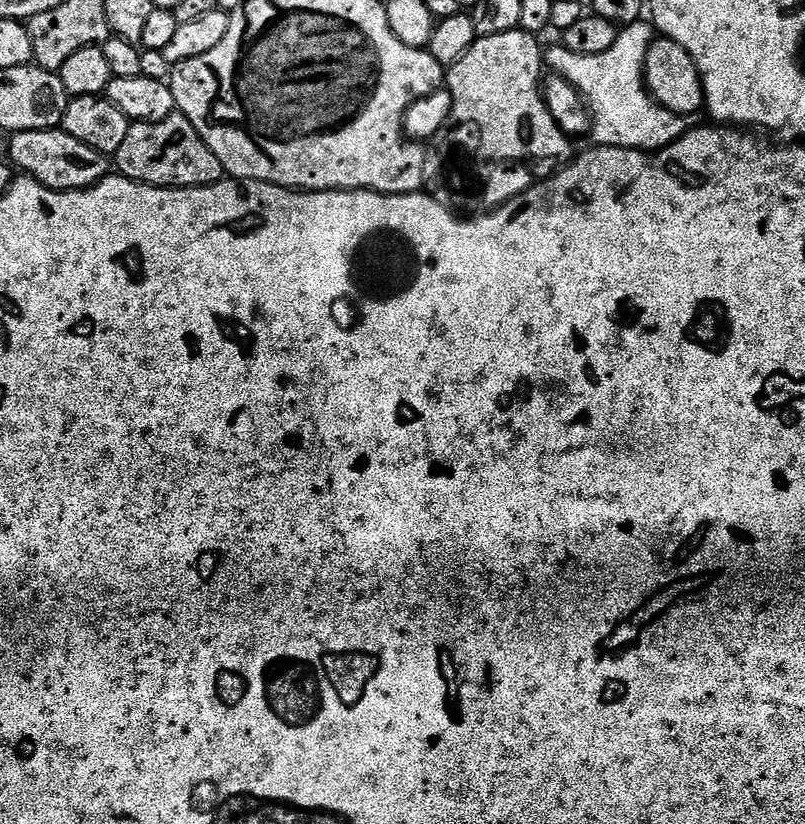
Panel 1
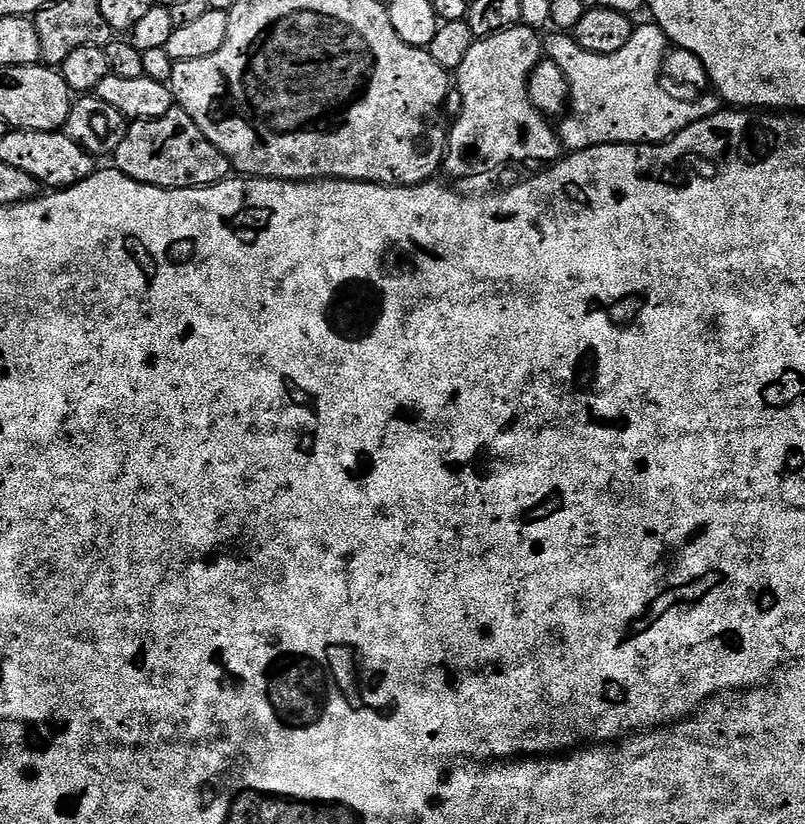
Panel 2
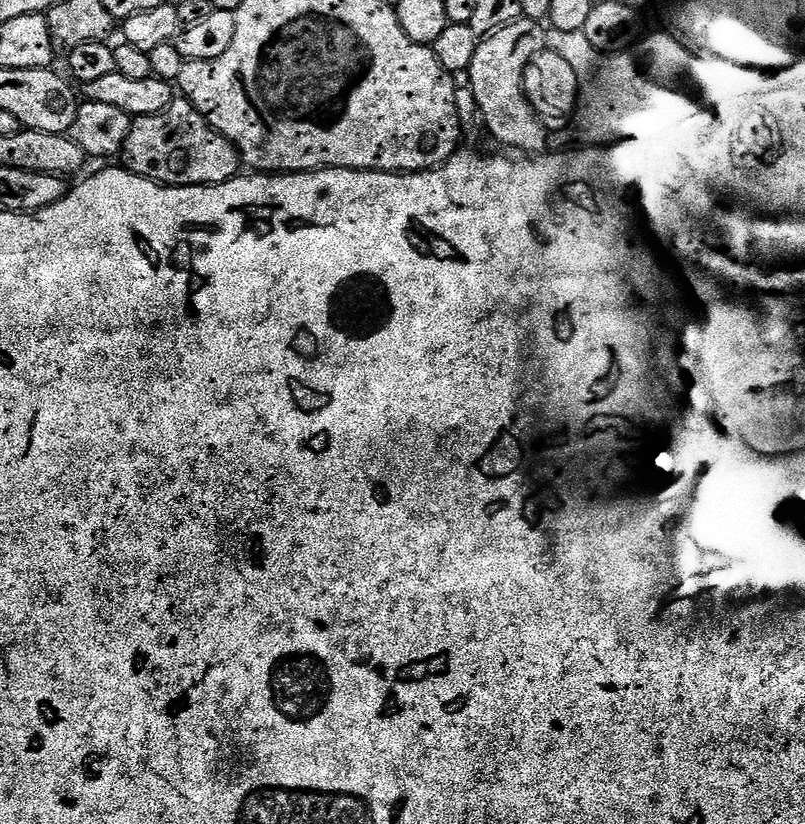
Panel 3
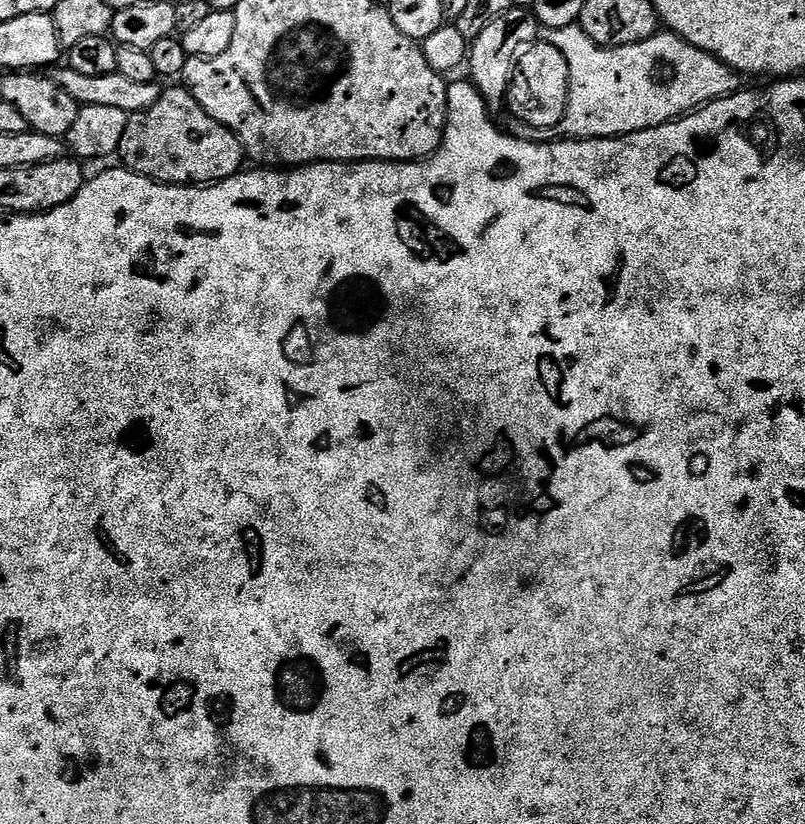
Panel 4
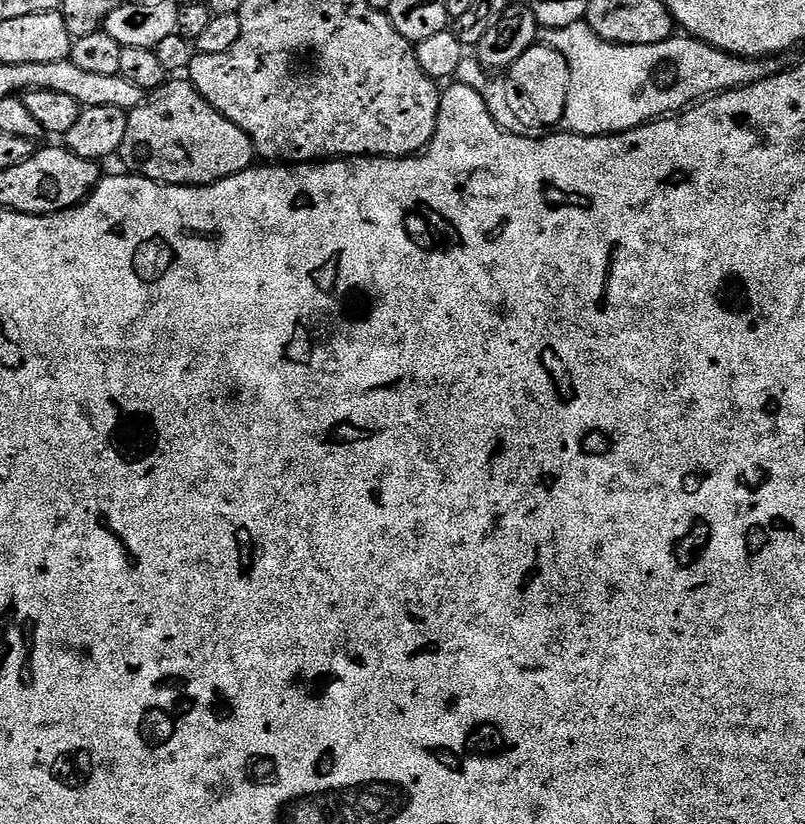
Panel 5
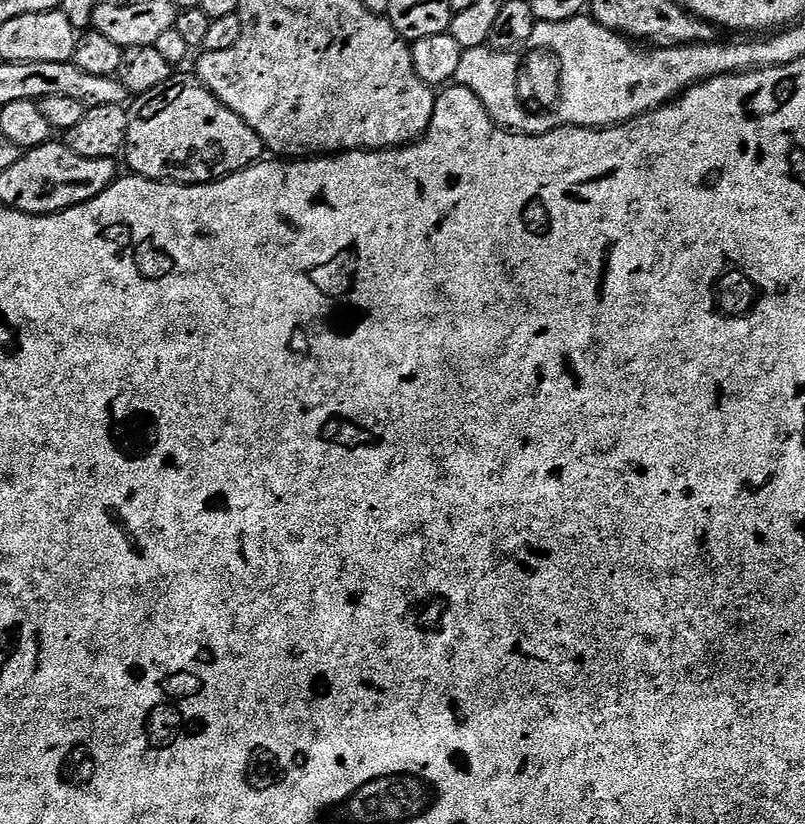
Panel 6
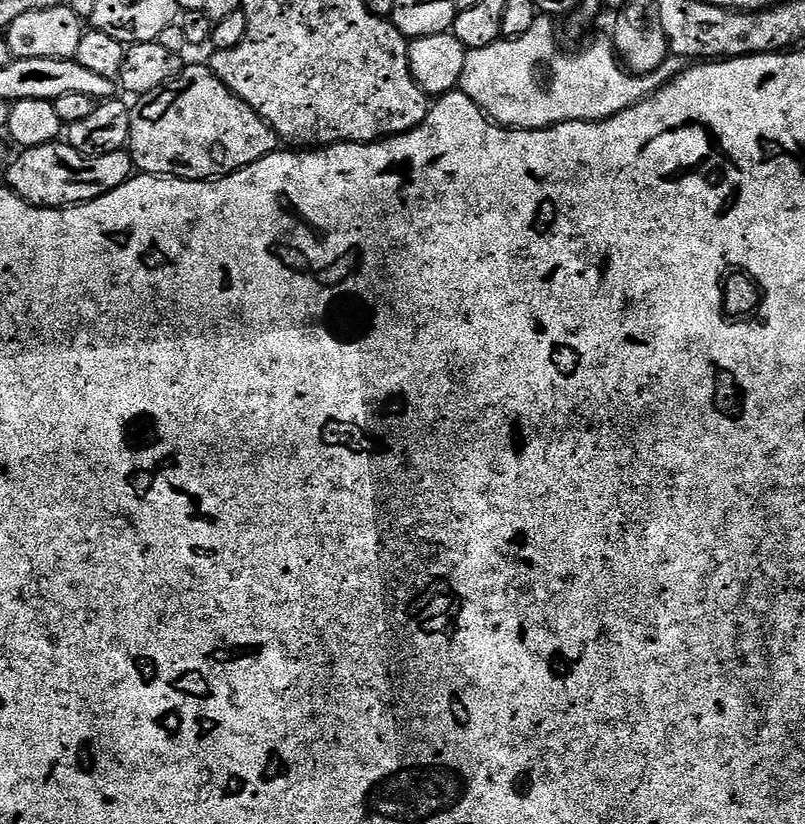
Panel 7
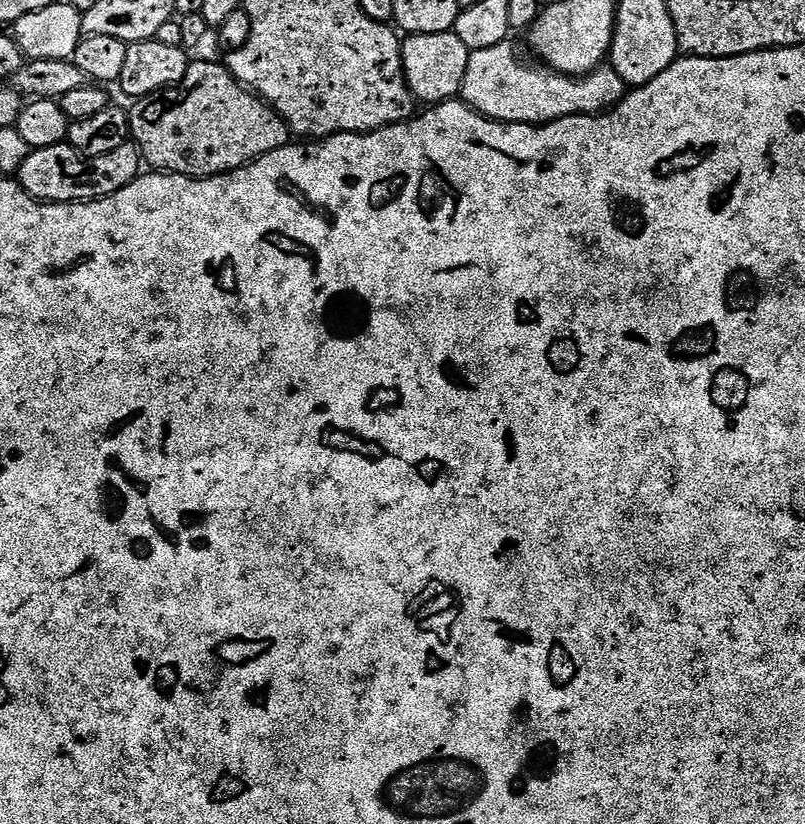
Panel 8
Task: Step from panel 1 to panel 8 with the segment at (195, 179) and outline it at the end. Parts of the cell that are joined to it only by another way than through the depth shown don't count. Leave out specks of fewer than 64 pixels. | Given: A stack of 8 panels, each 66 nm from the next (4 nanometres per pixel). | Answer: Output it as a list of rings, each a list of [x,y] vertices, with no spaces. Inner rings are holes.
[[[193,59],[180,84],[141,96],[133,104],[136,105],[130,108],[131,139],[140,149],[143,163],[147,167],[149,164],[149,169],[173,176],[223,176],[290,143],[290,129],[283,116],[240,84],[227,66],[212,60]]]

